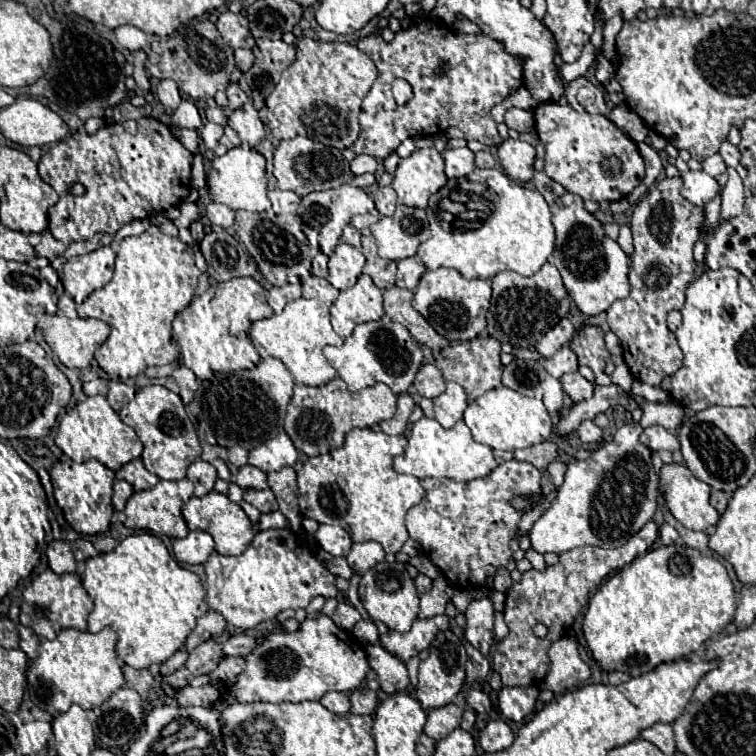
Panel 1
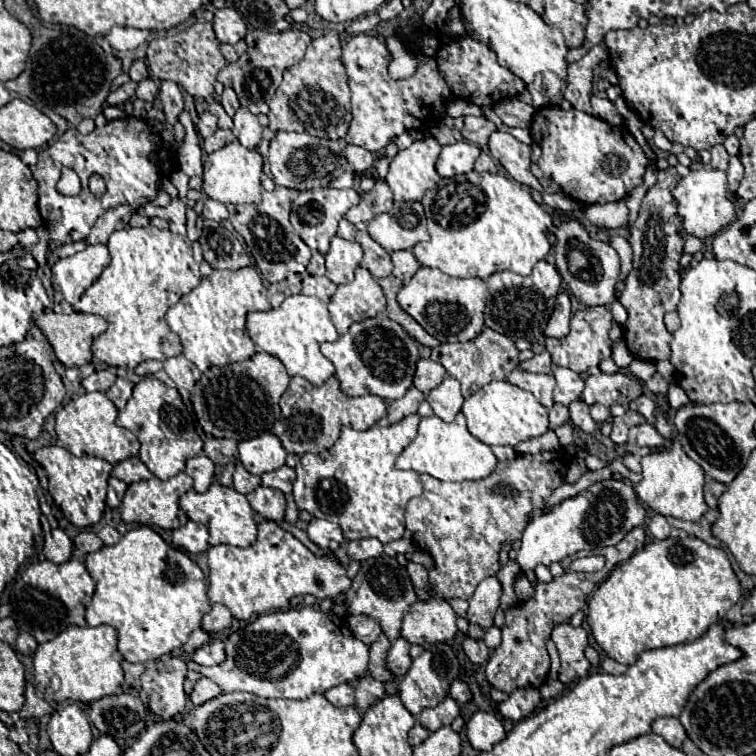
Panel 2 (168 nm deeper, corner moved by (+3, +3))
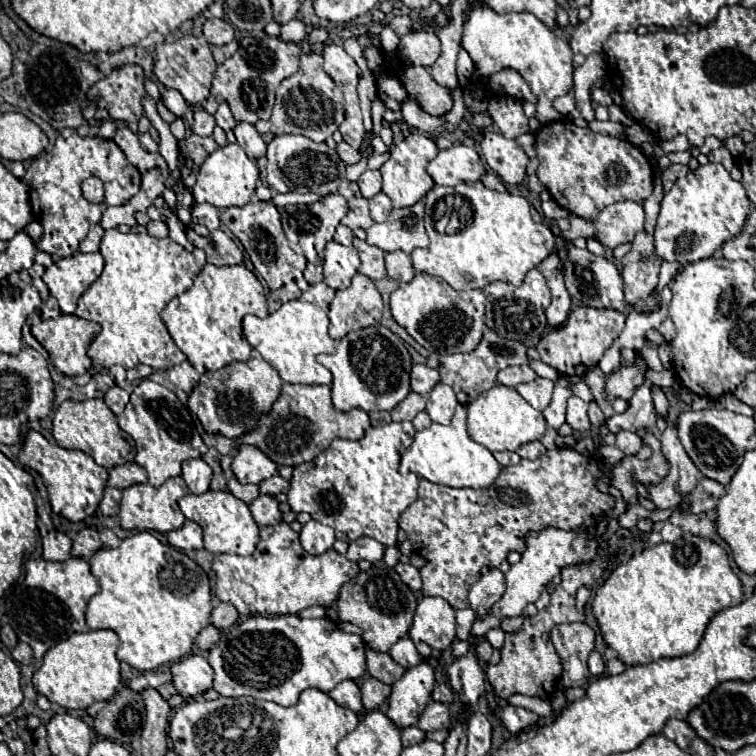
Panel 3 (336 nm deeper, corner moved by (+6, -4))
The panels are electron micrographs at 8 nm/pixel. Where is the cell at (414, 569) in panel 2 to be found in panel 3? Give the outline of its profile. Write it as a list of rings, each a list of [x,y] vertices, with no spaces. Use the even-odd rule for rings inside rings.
[[[396,564],[396,572],[400,574],[400,578],[412,588],[412,590],[420,590],[422,588],[422,578],[420,578],[420,570],[414,568],[412,564]]]

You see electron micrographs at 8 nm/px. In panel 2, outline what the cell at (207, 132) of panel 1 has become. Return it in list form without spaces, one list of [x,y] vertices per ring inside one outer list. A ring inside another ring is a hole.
[[[205,111],[201,117],[199,117],[199,123],[197,123],[197,131],[203,135],[203,137],[209,137],[217,131],[217,117],[211,115],[209,111]]]

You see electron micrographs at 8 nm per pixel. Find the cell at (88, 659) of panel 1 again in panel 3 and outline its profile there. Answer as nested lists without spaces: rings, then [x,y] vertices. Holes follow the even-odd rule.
[[[90,630],[86,634],[72,634],[68,640],[62,640],[44,654],[42,666],[32,676],[32,686],[52,704],[68,710],[84,710],[98,700],[110,700],[120,686],[120,662],[116,658],[118,646],[120,640],[112,630]]]

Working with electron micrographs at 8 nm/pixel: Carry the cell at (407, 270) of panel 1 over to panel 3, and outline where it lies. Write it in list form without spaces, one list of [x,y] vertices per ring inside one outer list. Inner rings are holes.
[[[388,252],[386,254],[386,272],[392,280],[404,284],[414,278],[414,268],[410,262],[410,254],[406,252]]]

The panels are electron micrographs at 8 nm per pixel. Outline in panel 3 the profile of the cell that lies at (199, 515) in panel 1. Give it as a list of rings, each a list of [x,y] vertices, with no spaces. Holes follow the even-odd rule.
[[[208,490],[200,496],[196,494],[188,494],[184,498],[178,500],[182,514],[200,524],[204,530],[204,548],[210,550],[212,554],[220,554],[220,552],[228,552],[228,554],[240,554],[240,556],[250,556],[258,544],[258,526],[248,510],[248,506],[238,500],[234,494],[230,492],[222,492],[222,490]]]

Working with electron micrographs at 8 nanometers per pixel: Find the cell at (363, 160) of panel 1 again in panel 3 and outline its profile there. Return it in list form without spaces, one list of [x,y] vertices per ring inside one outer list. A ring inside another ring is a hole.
[[[340,142],[338,146],[336,146],[336,150],[338,150],[338,156],[344,160],[344,164],[346,166],[350,166],[350,164],[356,164],[356,162],[360,162],[360,152],[358,150],[354,150],[352,146],[348,146],[346,142]]]

